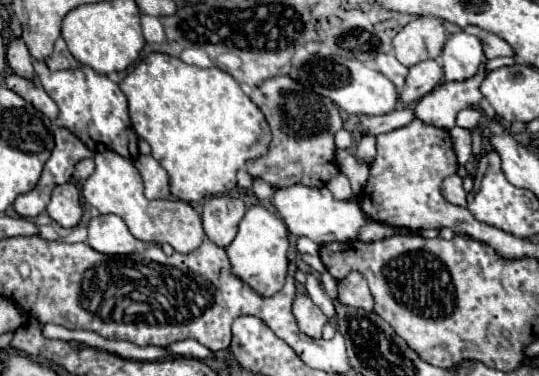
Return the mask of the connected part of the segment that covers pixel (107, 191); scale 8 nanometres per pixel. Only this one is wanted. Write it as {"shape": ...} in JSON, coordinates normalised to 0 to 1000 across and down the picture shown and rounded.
{"shape":[[[208,399],[182,404],[174,415],[174,431],[178,431],[178,452],[156,484],[152,521],[186,569],[215,569],[234,590],[249,633],[271,649],[289,649],[289,654],[315,649],[334,676],[349,676],[375,649],[375,638],[382,633],[378,606],[375,606],[375,574],[349,537],[323,532],[323,527],[275,532],[267,521],[267,495],[245,426]]]}

